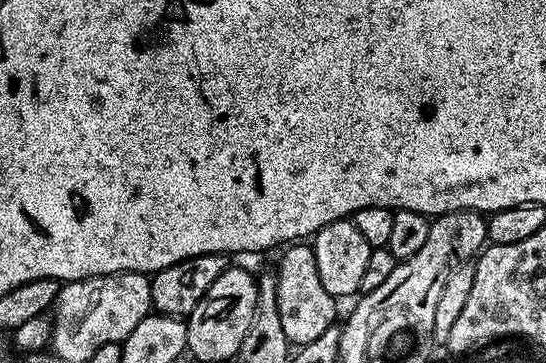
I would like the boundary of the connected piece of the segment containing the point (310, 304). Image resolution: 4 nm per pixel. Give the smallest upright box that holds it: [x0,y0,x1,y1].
[276,241,338,345]

